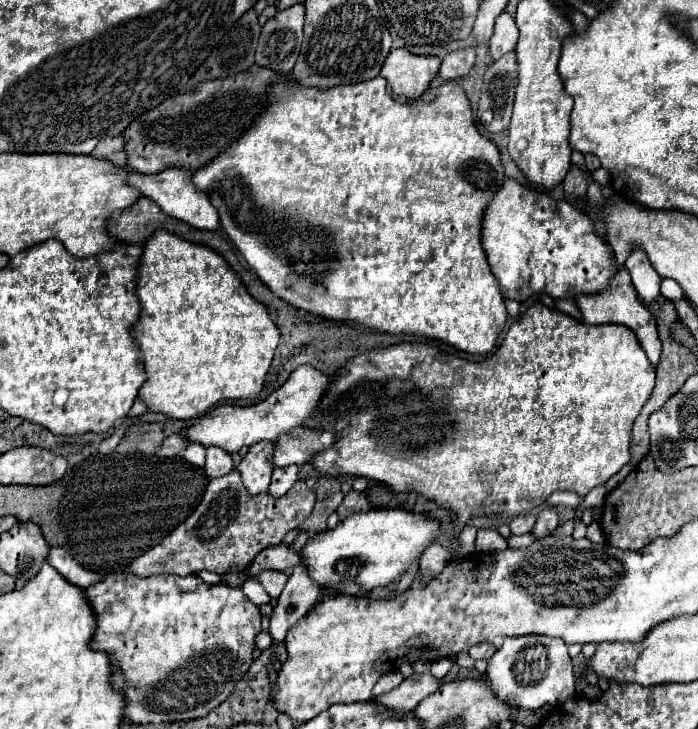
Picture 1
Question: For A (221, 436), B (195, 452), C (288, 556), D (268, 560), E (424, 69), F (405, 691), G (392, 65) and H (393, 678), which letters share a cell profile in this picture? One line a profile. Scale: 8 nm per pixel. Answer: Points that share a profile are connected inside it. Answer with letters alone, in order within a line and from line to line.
A
B
C D
E G
F
H

